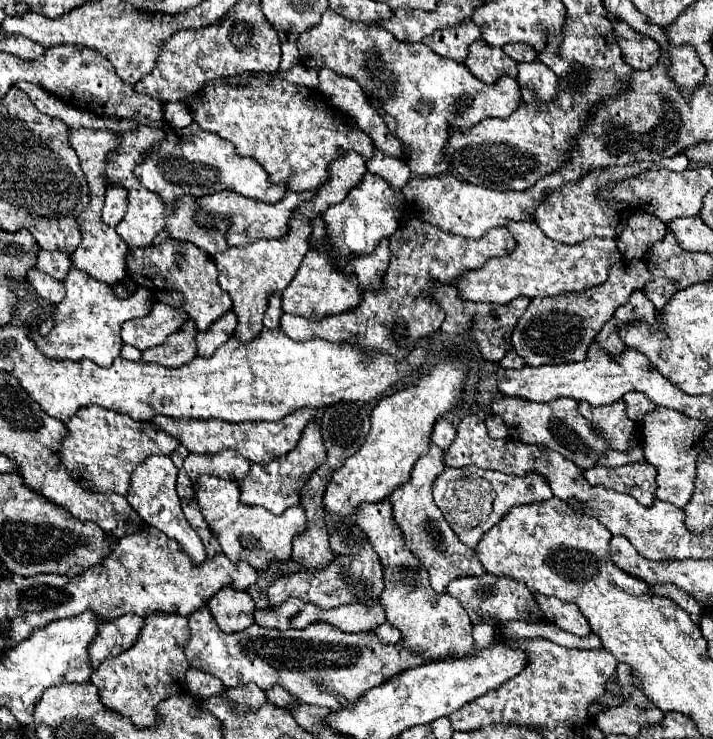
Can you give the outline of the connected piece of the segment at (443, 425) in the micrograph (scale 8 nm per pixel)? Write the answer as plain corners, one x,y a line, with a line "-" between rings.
440,419
436,425
434,425
434,431
432,431
432,441
442,449
446,451
450,447
450,443
454,441
456,437
456,429
446,421
446,419

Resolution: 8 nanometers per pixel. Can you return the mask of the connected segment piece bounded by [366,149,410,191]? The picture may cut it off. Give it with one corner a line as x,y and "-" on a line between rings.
374,149
374,157
372,157
372,163
366,165
370,173
374,175
380,175
382,179
386,179
390,183
392,189
402,189
408,179
410,179
410,169
408,165
401,159
395,157
388,157
384,153
380,153
378,149

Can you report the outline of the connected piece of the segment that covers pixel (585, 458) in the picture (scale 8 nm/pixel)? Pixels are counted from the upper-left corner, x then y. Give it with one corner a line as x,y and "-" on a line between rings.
500,395
498,399
492,401
490,411
504,419
504,423
508,425
508,431
514,439
518,439
522,443
546,445
548,449
556,449
560,455
574,461
582,469
594,467
596,459
608,451
606,441
602,441
594,435
594,431
588,427
588,421
580,415
578,403
572,401
572,397
560,397
560,401
548,403
548,405
544,405
544,403
536,405
534,401
520,401
518,397

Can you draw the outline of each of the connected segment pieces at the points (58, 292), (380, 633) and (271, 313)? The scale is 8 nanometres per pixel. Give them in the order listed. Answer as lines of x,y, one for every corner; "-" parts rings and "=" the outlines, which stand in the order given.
38,269
28,271
28,283
38,291
42,299
48,299
52,303
58,303
64,299
64,285
60,281
54,281
52,277
40,273
=
390,623
378,625
378,627
374,629
374,633
376,633
376,637
378,637
380,641
384,641
384,643
396,643
396,641
400,641
400,631
398,631
396,627
392,627
=
270,293
270,297
268,297
268,309
264,313
264,327
266,329
278,329
282,313
284,311
280,309
280,293

